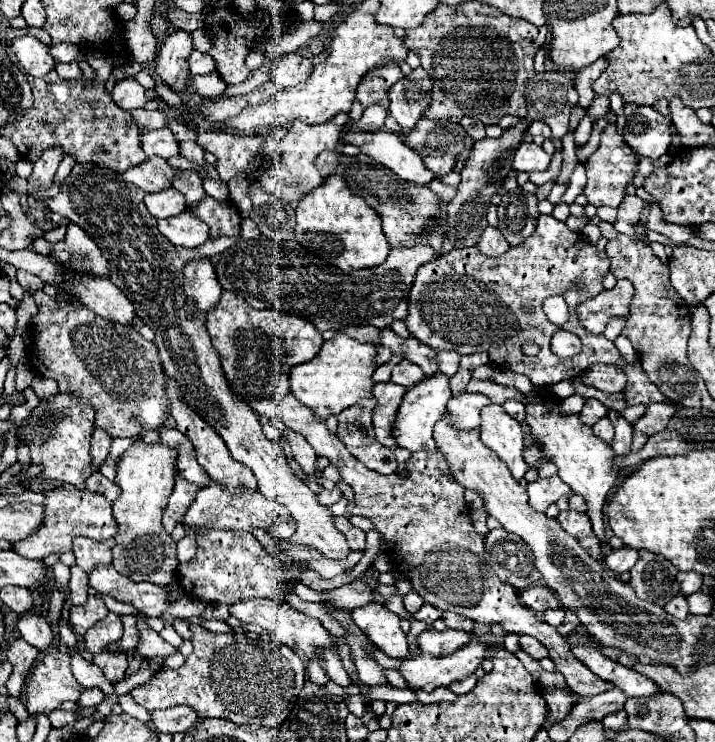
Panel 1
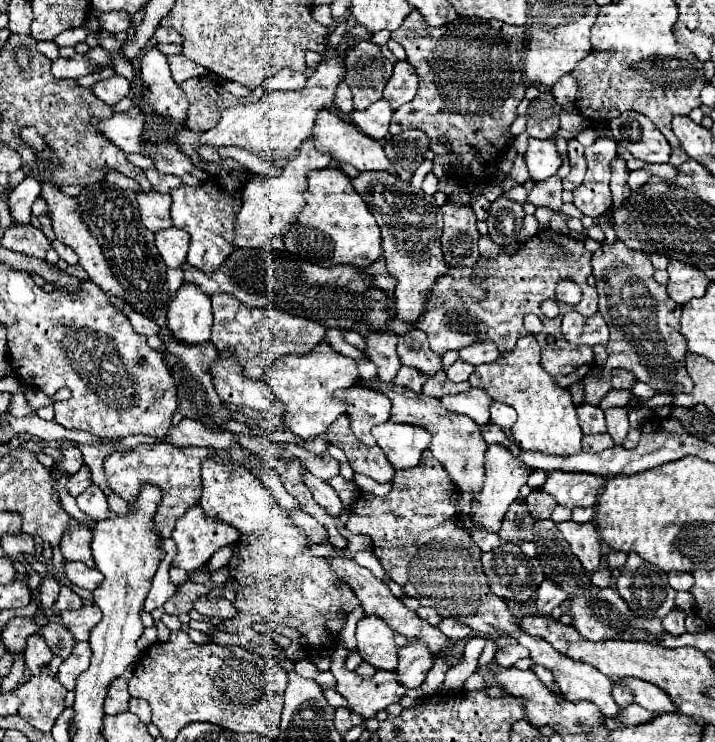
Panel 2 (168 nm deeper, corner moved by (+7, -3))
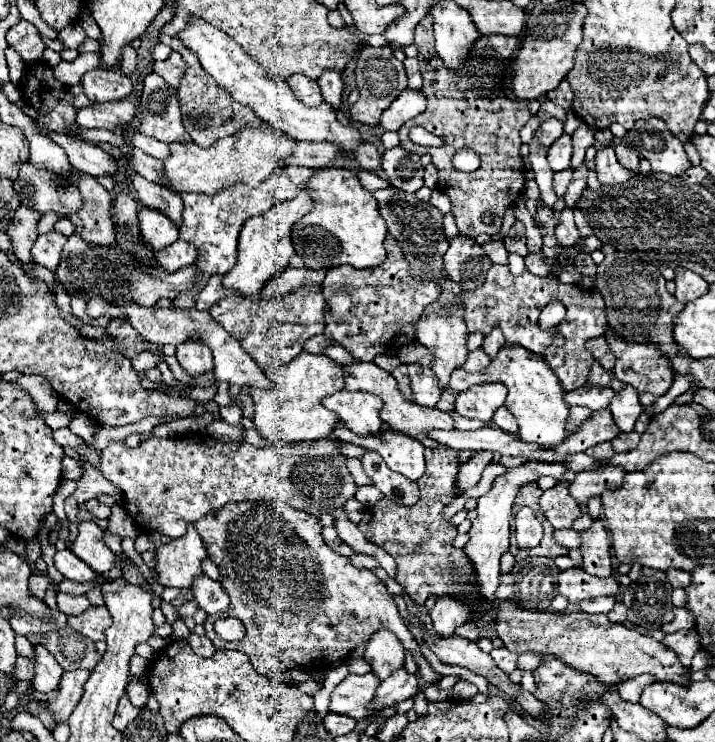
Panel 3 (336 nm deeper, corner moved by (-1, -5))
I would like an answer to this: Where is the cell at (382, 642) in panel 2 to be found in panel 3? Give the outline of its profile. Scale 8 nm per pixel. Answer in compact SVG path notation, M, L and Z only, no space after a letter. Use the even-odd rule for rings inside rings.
M376 630L364 650L364 660L372 666L372 672L380 678L386 680L396 668L404 666L404 648L400 640L386 630Z

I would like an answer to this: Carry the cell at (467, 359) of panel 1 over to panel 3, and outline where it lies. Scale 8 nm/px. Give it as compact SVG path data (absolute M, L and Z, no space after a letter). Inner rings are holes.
M494 328L486 338L484 338L484 352L490 356L490 358L496 358L498 350L504 346L504 336L502 336L502 330L500 328Z

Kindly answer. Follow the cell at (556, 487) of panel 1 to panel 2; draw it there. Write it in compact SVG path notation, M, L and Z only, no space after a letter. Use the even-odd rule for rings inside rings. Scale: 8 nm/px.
M552 470L542 486L542 492L556 498L556 502L564 508L576 506L594 506L600 488L604 486L604 478L596 474L584 472L562 472Z

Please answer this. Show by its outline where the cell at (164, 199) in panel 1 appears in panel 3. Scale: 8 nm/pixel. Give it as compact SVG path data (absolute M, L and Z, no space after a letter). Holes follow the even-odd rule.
M150 208L138 210L138 226L140 226L140 238L144 240L144 244L148 244L156 252L160 248L170 246L178 238L178 228L172 226L172 222L166 216Z

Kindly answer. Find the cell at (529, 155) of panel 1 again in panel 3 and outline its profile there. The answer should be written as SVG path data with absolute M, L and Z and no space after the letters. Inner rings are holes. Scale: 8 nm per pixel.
M562 134L548 150L548 162L554 172L560 172L570 168L570 158L572 158L572 136Z

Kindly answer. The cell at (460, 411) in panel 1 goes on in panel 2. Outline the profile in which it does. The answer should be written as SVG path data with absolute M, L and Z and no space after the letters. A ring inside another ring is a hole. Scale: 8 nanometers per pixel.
M472 388L470 392L462 392L462 394L450 394L450 396L444 396L440 402L446 410L470 416L480 426L490 422L488 406L492 398L482 388Z

